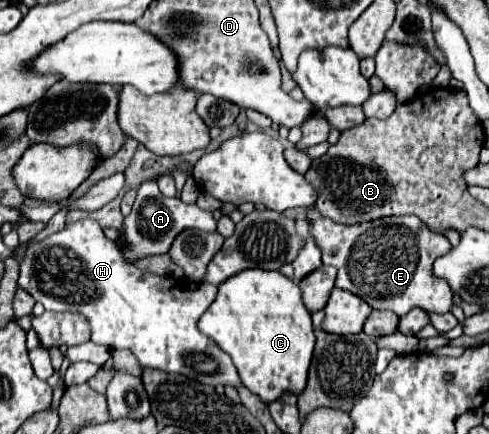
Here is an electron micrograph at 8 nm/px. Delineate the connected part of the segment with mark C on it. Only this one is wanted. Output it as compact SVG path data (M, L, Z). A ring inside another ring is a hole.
M242 270L240 274L234 274L232 278L224 280L218 286L218 294L214 302L208 306L208 310L202 314L198 320L198 330L212 338L226 354L232 358L234 366L238 368L238 374L242 378L242 384L258 394L262 402L272 402L280 398L286 390L300 394L306 386L306 376L314 352L314 328L312 328L312 318L310 312L302 304L300 288L298 284L280 274L278 270Z

